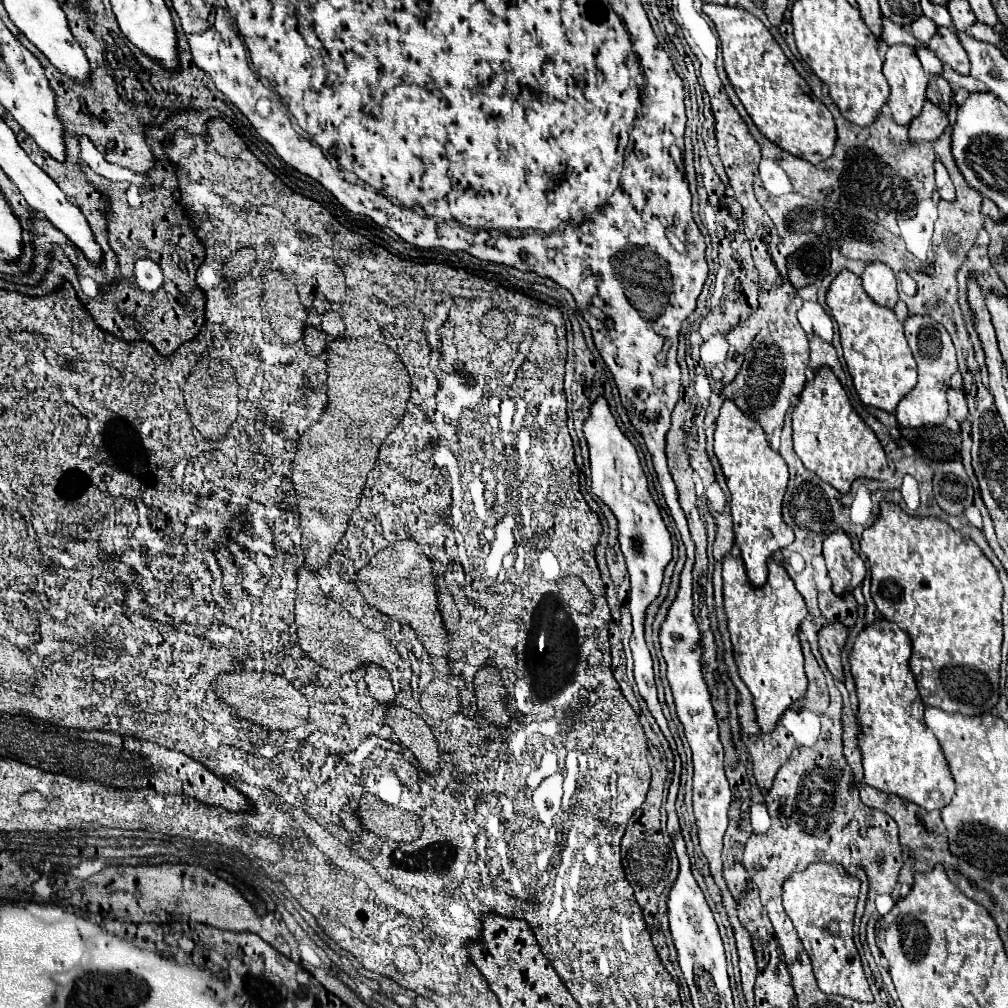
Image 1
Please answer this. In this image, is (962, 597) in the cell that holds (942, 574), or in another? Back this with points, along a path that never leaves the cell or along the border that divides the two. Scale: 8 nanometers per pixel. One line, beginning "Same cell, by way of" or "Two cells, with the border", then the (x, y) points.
Same cell, by way of (945, 591)

